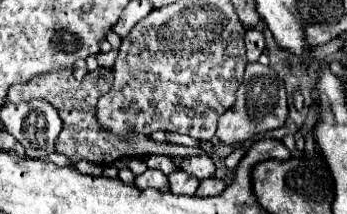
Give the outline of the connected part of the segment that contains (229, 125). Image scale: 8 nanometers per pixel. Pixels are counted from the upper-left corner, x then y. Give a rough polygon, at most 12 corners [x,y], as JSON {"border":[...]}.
{"border":[[269,65],[245,69],[237,103],[215,135],[239,145],[287,119],[283,79]]}

